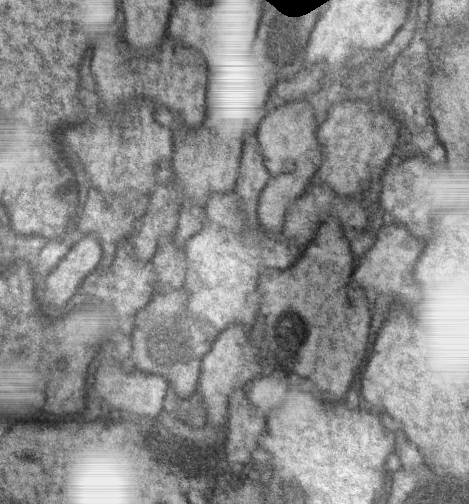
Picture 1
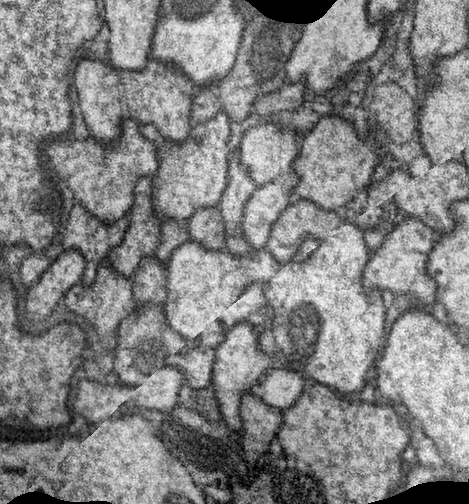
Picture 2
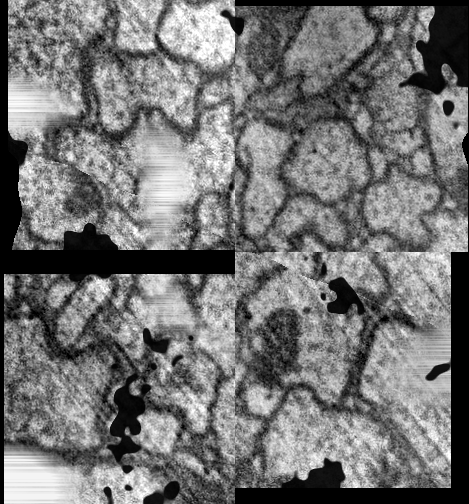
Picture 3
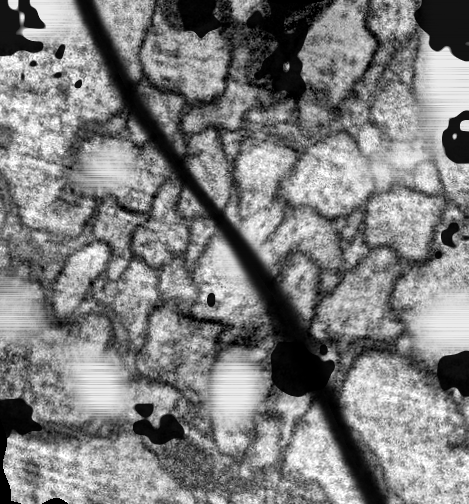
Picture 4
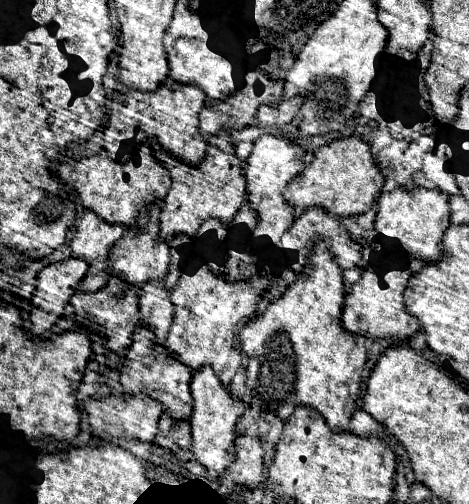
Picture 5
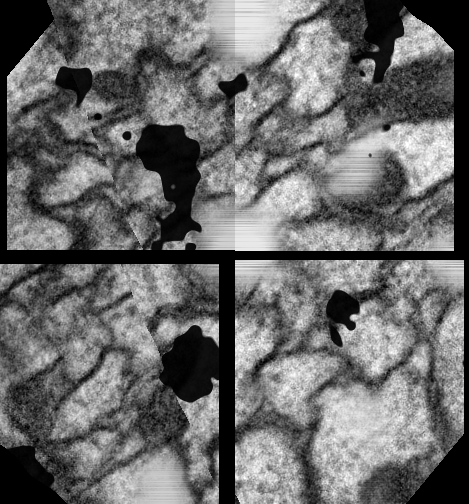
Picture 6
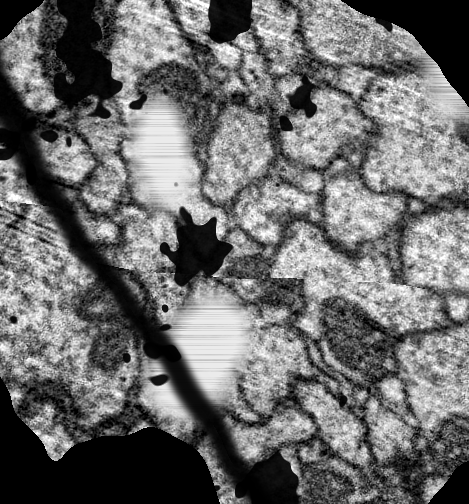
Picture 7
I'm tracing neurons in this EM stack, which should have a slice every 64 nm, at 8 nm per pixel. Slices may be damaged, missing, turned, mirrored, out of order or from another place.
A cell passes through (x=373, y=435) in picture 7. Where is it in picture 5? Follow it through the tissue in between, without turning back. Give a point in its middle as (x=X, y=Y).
(x=247, y=470)

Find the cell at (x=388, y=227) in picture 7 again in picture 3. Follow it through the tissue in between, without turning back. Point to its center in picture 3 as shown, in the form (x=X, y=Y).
(x=348, y=266)

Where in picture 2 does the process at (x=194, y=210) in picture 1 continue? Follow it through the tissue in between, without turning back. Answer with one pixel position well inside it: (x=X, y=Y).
(x=173, y=236)

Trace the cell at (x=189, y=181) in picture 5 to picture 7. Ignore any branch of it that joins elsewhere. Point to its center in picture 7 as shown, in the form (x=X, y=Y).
(x=152, y=244)

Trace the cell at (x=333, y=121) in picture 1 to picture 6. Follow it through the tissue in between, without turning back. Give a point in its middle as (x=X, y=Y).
(x=343, y=264)

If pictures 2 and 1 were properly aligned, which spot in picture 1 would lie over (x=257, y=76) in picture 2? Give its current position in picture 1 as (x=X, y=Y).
(x=272, y=66)

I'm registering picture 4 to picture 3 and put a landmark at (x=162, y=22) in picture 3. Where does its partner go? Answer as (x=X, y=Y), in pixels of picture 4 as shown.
(x=145, y=44)

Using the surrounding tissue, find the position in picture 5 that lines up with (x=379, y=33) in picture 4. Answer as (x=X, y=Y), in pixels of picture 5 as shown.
(x=392, y=26)

